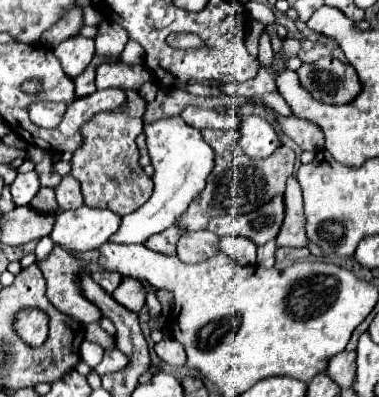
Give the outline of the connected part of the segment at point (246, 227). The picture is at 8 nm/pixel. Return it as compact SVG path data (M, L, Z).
M276 195L272 201L264 203L252 213L238 215L238 217L216 217L210 221L208 229L218 237L226 235L242 235L254 241L256 245L264 245L270 239L276 239L284 221L284 195Z

